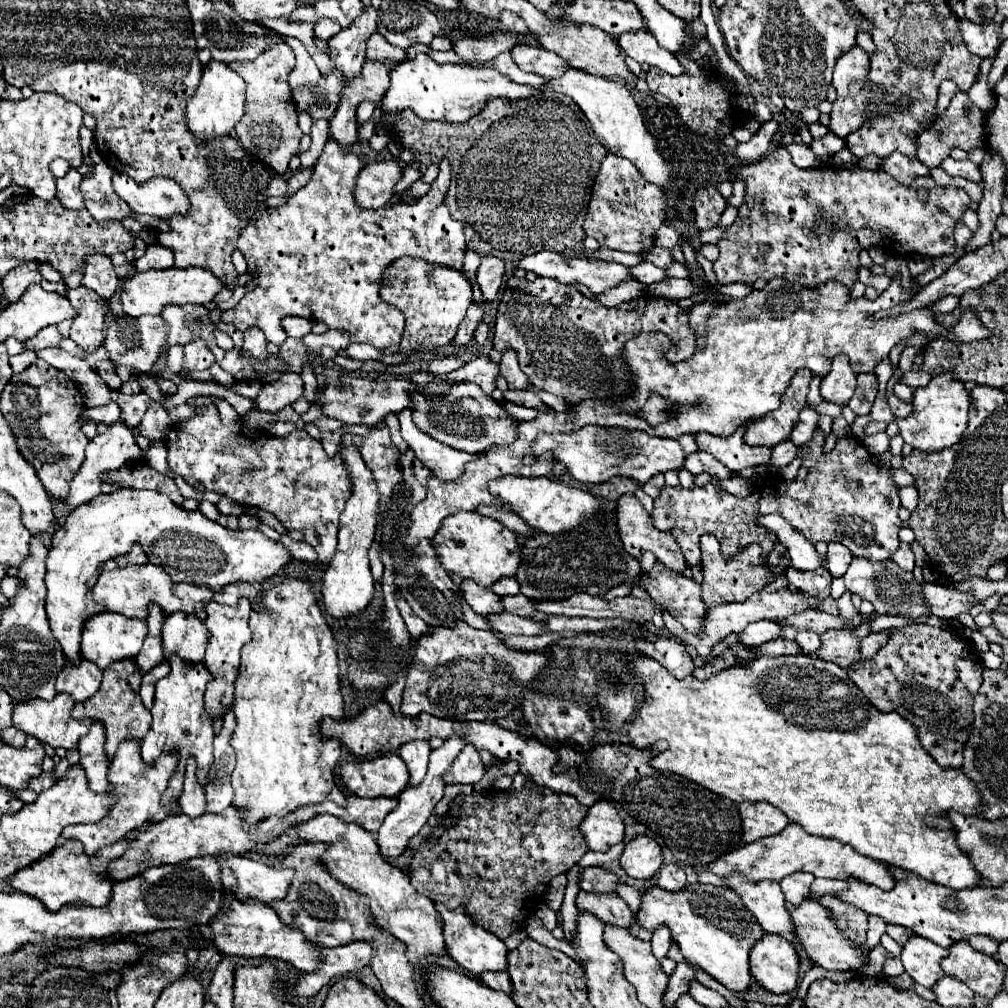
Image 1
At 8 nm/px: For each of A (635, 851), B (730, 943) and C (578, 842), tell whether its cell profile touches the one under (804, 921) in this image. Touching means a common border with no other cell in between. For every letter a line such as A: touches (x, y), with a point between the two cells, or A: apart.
A: apart
B: apart
C: apart

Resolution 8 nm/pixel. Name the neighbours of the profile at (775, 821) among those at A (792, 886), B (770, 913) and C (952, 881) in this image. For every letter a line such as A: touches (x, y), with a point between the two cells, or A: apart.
A: apart
B: apart
C: touches (769, 804)

